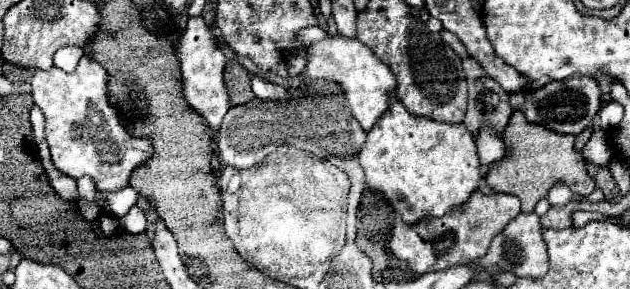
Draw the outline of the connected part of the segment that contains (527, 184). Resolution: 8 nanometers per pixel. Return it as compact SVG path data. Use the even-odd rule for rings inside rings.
M514 111L502 133L502 141L506 145L506 155L488 167L484 179L492 191L516 195L522 203L522 213L532 213L538 199L546 197L554 181L564 181L574 193L582 197L588 197L594 191L594 181L586 173L582 155L574 149L572 135L554 133L542 125L534 125L524 117L522 111Z

